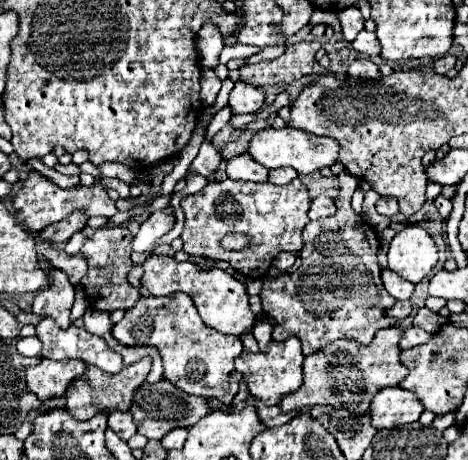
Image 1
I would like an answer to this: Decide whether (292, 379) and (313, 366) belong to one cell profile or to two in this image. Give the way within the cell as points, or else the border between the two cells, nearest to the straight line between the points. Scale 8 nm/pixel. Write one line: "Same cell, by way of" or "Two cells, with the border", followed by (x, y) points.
Two cells, with the border (279, 405), (280, 401), (285, 396), (295, 393), (302, 386), (303, 362), (305, 356)

